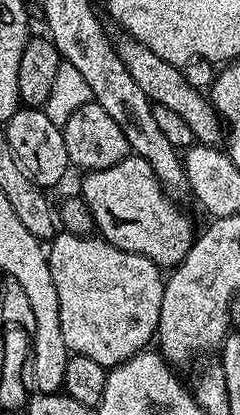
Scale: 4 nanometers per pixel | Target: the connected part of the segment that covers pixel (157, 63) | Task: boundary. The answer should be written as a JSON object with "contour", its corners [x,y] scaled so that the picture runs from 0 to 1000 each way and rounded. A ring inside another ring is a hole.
{"contour":[[[504,80],[492,87],[479,111],[496,137],[513,157],[529,157],[529,176],[546,176],[546,188],[579,202],[579,214],[596,214],[604,231],[638,248],[696,253],[696,263],[746,272],[746,282],[763,282],[763,292],[796,301],[796,320],[825,347],[917,347],[929,335],[929,289],[888,260],[883,246],[788,202],[783,186],[754,173],[767,169],[742,154],[679,147],[679,137],[646,137],[646,128],[613,118],[613,108],[563,99],[542,84]]]}

